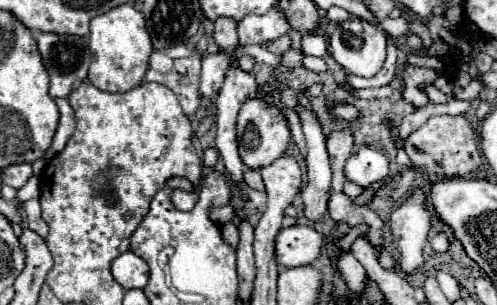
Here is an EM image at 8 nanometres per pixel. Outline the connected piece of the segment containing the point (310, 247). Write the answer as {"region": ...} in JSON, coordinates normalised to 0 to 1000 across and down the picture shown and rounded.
{"region":[[[590,738],[557,764],[557,869],[602,875],[622,869],[646,823],[646,770],[618,738]]]}

